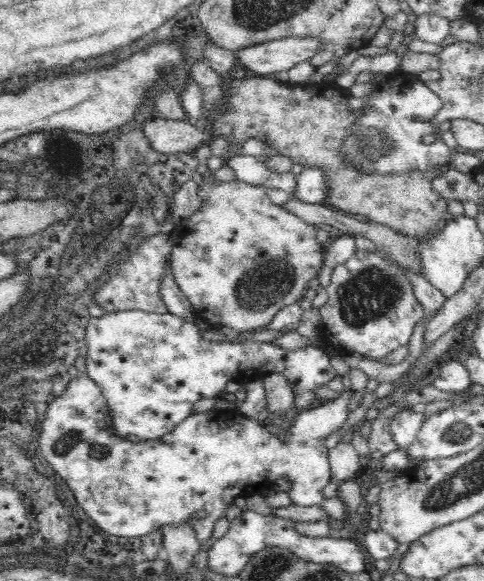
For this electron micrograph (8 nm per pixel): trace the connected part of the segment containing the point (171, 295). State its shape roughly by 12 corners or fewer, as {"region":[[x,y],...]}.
{"region":[[166,262],[161,281],[161,299],[185,321],[194,323],[194,309],[188,297],[173,279]]}

